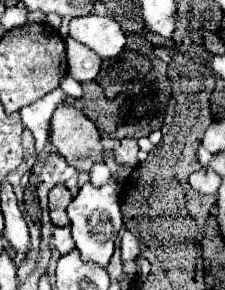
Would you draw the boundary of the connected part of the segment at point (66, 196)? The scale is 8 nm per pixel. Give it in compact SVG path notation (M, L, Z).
M55 185L49 191L49 211L51 211L51 221L53 225L69 225L67 217L67 205L71 203L71 193L65 185Z

